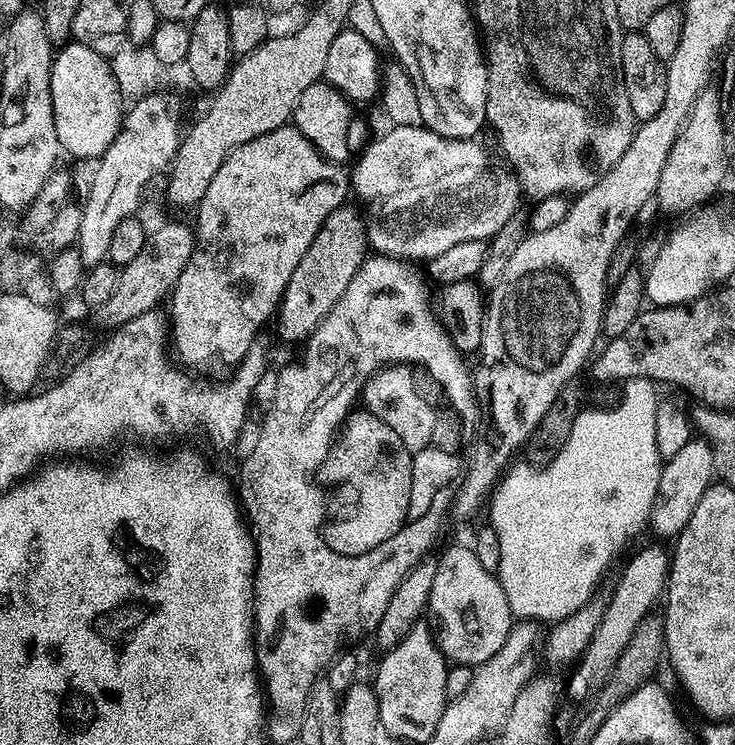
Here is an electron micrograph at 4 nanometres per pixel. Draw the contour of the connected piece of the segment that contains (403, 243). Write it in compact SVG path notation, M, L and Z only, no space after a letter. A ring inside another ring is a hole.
M396 126L389 127L389 132L385 136L380 136L371 141L359 153L358 158L360 161L356 164L356 169L351 169L350 172L350 188L360 199L359 207L362 209L362 227L364 229L364 238L367 247L373 253L381 256L392 256L396 260L402 261L417 261L427 262L433 260L438 254L450 250L450 246L455 246L457 242L470 242L471 240L487 241L493 237L500 227L502 227L509 220L517 215L516 207L519 206L520 200L522 201L522 193L519 184L516 183L515 176L507 167L492 164L492 160L488 157L488 152L482 145L476 144L475 139L470 140L451 140L445 136L434 134L430 129L425 127L416 126Z

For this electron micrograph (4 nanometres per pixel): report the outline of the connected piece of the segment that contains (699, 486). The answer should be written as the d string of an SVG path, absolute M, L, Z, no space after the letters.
M693 438L678 450L678 454L667 457L660 469L658 494L654 498L652 507L651 531L656 531L660 536L675 538L690 522L690 514L694 514L694 506L698 506L702 494L714 483L716 476L716 463L712 453L712 445L707 439Z

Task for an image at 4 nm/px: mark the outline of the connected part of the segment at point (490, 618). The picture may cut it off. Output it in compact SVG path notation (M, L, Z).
M467 543L452 544L444 553L439 553L438 574L434 574L428 608L436 615L441 652L457 664L479 666L494 658L494 654L502 650L502 642L506 642L514 623L499 575L482 570L478 554L474 554Z

